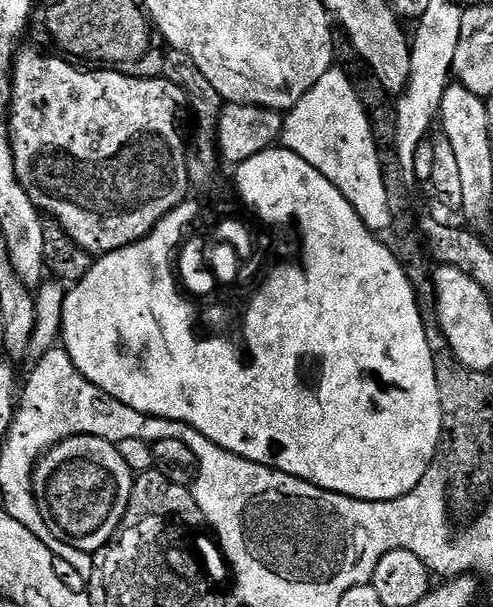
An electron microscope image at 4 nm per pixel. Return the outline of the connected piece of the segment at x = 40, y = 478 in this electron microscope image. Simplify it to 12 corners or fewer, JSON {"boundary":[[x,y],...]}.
{"boundary":[[80,434],[33,467],[63,544],[96,555],[121,529],[135,475],[114,443]]}

